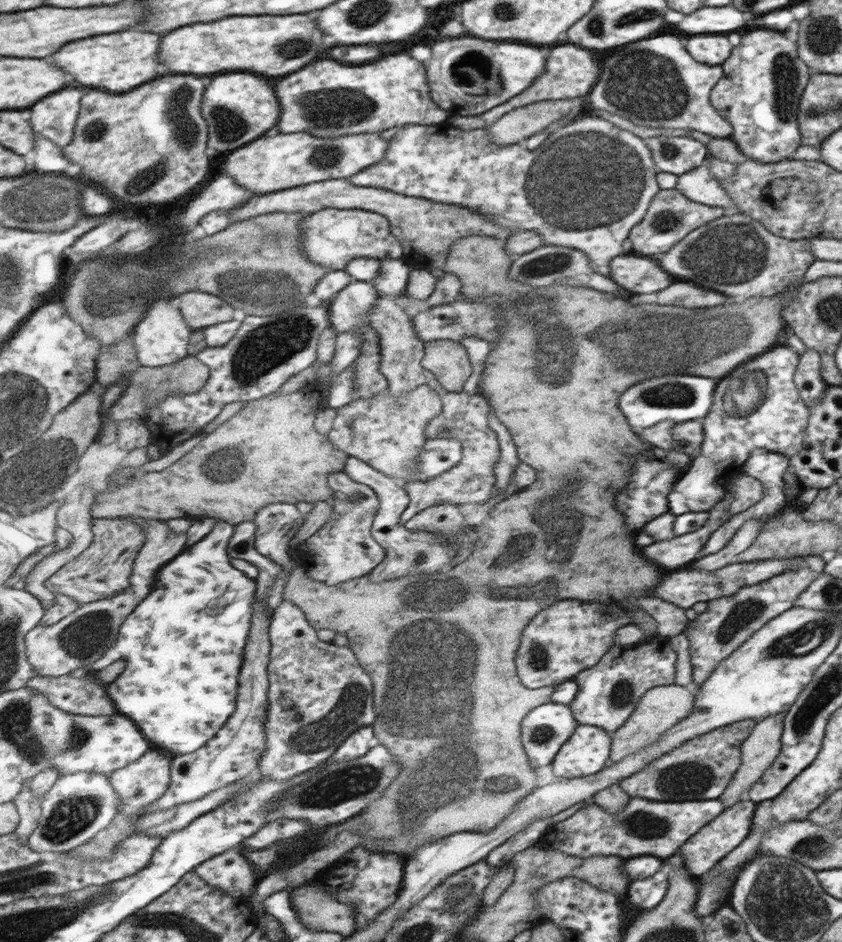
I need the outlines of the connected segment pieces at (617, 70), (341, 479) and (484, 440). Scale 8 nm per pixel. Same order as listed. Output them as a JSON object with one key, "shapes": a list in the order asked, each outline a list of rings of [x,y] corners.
{"shapes":[[[[654,36],[636,44],[628,44],[610,54],[608,64],[604,60],[602,64],[604,68],[600,71],[598,83],[591,90],[592,107],[618,114],[636,126],[650,129],[687,129],[718,138],[733,134],[731,125],[718,114],[709,99],[715,84],[724,76],[723,68],[720,65],[700,64],[692,54],[686,52],[678,36]]],[[[345,471],[331,474],[331,488],[335,496],[335,511],[331,520],[316,536],[301,548],[308,574],[332,586],[359,579],[375,570],[386,558],[386,549],[375,540],[375,516],[379,512],[379,496],[366,484],[360,484]]],[[[464,390],[460,392],[441,391],[440,395],[442,410],[438,416],[428,421],[424,436],[426,439],[457,439],[463,446],[462,460],[438,478],[433,478],[428,482],[411,482],[403,485],[406,495],[410,497],[410,502],[400,515],[402,525],[406,525],[406,522],[420,511],[438,506],[438,504],[462,506],[474,503],[483,505],[485,508],[485,504],[488,504],[497,490],[495,468],[499,463],[502,447],[499,444],[498,434],[490,427],[493,411],[492,399],[482,394],[472,395],[472,392]]]]}

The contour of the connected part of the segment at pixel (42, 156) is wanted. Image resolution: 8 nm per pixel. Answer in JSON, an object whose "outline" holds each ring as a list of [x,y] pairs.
{"outline":[[[45,137],[36,140],[35,164],[40,172],[73,173],[82,171],[81,167],[72,162],[64,152],[62,146]]]}

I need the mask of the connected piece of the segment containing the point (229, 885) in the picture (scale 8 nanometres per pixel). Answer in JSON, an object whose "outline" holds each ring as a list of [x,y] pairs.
{"outline":[[[240,848],[224,851],[203,862],[195,871],[211,885],[235,897],[254,896],[261,879],[257,877],[253,863],[242,854]]]}

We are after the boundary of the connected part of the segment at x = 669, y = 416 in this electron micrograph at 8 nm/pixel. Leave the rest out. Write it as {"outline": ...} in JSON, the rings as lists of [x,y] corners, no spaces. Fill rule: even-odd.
{"outline":[[[666,373],[633,384],[620,396],[621,411],[635,431],[671,420],[676,424],[704,418],[712,406],[712,394],[718,378],[702,378],[702,374]]]}

